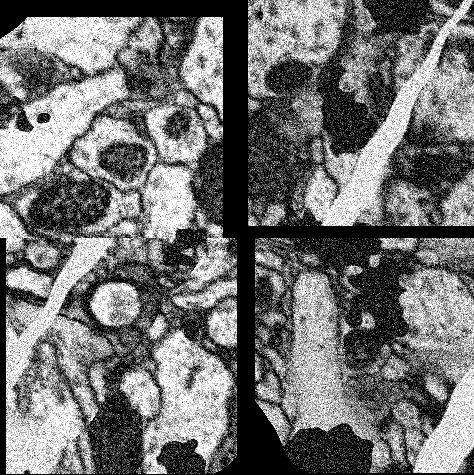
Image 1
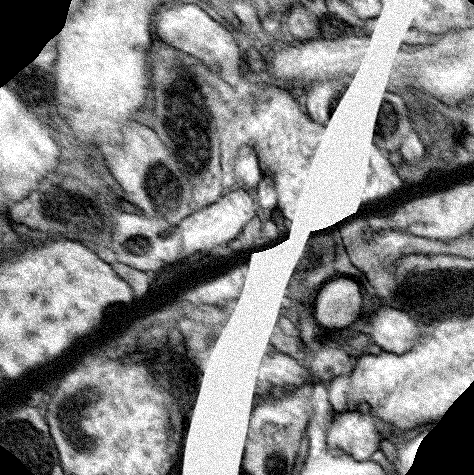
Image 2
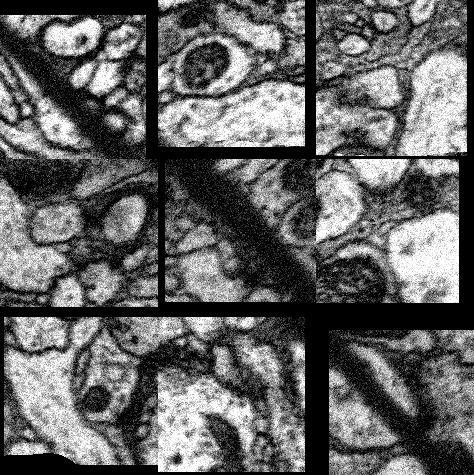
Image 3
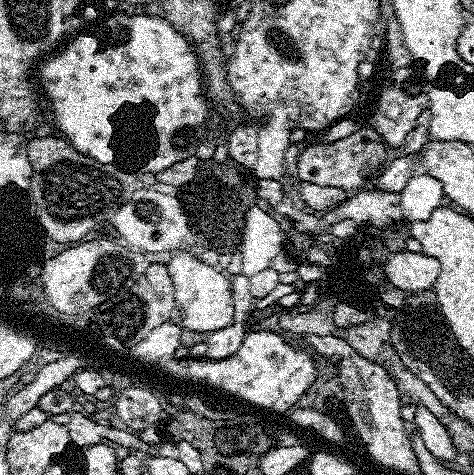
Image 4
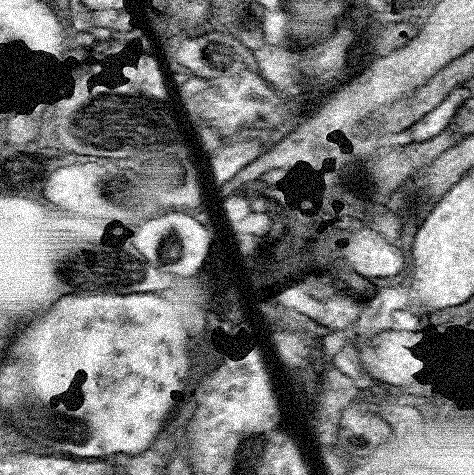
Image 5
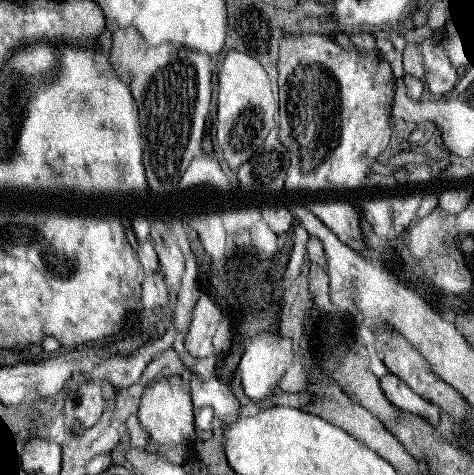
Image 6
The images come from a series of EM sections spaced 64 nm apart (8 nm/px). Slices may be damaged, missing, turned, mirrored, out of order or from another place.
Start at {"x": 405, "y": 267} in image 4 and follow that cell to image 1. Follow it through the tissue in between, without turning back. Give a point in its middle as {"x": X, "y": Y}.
{"x": 141, "y": 391}

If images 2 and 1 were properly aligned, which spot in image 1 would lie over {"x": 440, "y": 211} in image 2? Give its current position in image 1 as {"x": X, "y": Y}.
{"x": 48, "y": 416}

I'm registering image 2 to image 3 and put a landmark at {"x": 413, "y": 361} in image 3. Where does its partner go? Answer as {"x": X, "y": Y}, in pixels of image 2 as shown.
{"x": 17, "y": 230}

